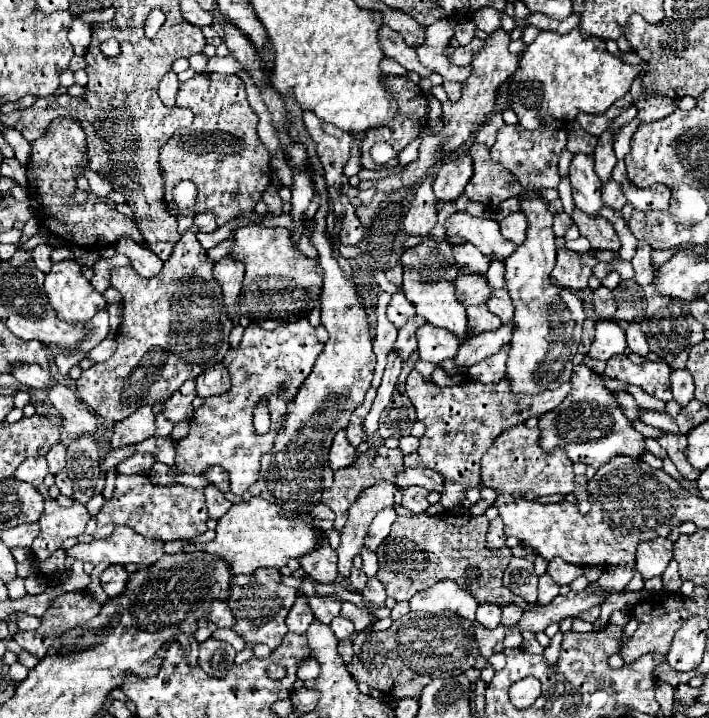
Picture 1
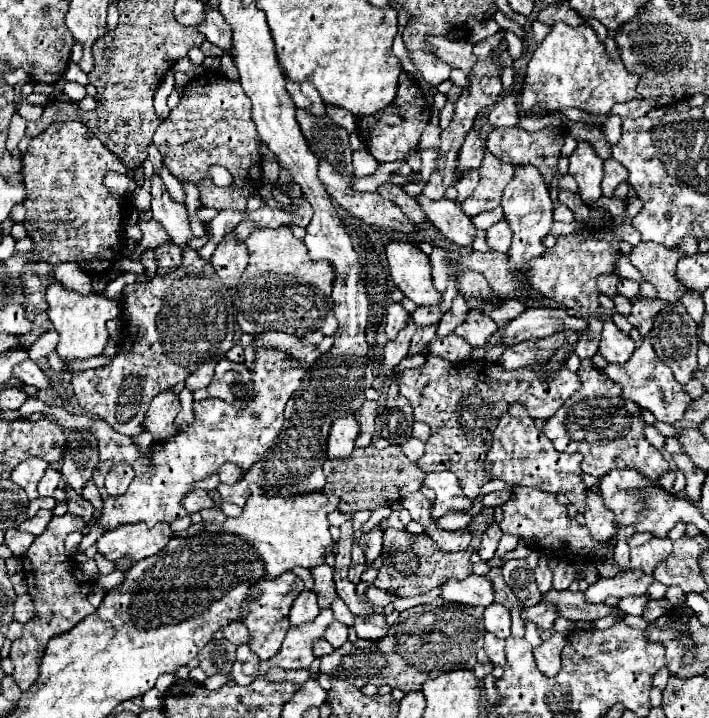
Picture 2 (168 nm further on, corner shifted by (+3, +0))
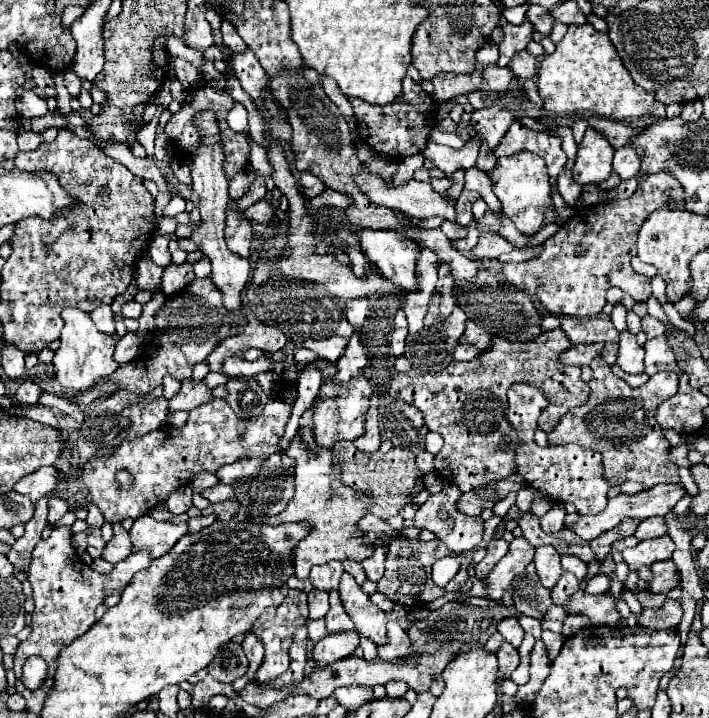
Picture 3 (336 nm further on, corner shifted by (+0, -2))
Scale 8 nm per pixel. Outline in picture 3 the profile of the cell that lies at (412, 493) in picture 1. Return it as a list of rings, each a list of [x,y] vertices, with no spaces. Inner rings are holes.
[[[451,484],[445,490],[441,490],[439,494],[429,496],[429,500],[419,506],[419,510],[415,512],[415,518],[413,518],[415,528],[425,528],[425,530],[433,532],[443,544],[447,544],[449,550],[453,550],[457,554],[473,550],[475,546],[479,546],[479,542],[483,538],[483,520],[479,516],[473,518],[473,516],[461,514],[455,508],[455,502],[459,500],[459,496],[461,496],[461,490]]]

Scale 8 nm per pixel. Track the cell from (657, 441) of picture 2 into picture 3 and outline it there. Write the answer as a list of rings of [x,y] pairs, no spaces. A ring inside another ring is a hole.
[[[679,444],[679,446],[673,446],[673,450],[671,450],[671,462],[675,462],[677,466],[685,466],[685,468],[689,468],[691,466],[691,462],[687,460],[687,452],[689,452],[691,448],[687,446],[687,444]]]

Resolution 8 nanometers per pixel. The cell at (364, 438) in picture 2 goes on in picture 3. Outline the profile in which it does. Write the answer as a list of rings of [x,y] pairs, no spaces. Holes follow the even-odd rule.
[[[369,408],[369,412],[365,414],[365,434],[353,442],[357,446],[357,450],[363,450],[363,452],[379,450],[381,433],[378,416],[379,411],[376,408]]]

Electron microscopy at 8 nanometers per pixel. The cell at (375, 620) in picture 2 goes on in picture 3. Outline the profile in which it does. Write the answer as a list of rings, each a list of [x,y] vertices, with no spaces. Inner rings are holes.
[[[387,622],[387,644],[377,646],[377,656],[381,660],[395,660],[411,656],[411,642],[397,622]]]

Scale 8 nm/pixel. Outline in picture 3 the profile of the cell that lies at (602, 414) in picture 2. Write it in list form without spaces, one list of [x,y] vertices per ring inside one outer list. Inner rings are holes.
[[[599,356],[591,362],[593,378],[589,382],[591,394],[587,404],[569,410],[555,430],[547,434],[551,446],[579,444],[591,450],[599,450],[603,456],[603,478],[607,480],[633,480],[645,488],[655,484],[677,484],[679,474],[675,464],[669,462],[667,452],[671,444],[663,438],[661,426],[655,420],[657,406],[677,392],[675,372],[657,372],[643,386],[631,388],[623,378],[617,378],[609,364]]]

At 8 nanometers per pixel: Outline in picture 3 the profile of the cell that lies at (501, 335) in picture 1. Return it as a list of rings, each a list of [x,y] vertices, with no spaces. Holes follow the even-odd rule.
[[[561,316],[561,330],[567,334],[571,344],[591,344],[591,342],[607,342],[617,340],[617,330],[613,328],[609,318],[591,318],[591,320],[579,320],[579,318],[567,318]]]

